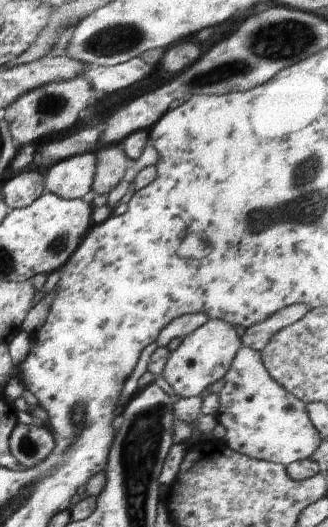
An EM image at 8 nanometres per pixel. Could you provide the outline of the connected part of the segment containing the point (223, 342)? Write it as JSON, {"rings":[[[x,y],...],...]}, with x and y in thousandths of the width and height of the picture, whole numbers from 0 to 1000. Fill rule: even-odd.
{"rings":[[[634,605],[585,634],[564,638],[537,664],[515,666],[494,717],[530,744],[534,755],[598,753],[628,736],[640,736],[652,725],[677,721],[695,702],[707,679],[726,672],[732,657],[750,634],[707,622],[680,607]]]}

